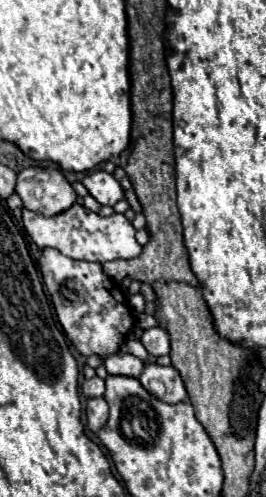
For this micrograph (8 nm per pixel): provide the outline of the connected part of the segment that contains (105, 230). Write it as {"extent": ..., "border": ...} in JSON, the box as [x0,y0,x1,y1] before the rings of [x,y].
{"extent":[22,204,142,262],"border":[[[74,204],[66,212],[52,218],[46,218],[30,210],[22,210],[22,222],[30,238],[38,244],[38,248],[46,248],[46,246],[56,248],[72,260],[86,260],[86,262],[108,262],[116,258],[130,260],[130,258],[140,256],[140,250],[142,250],[142,246],[134,238],[136,230],[126,220],[124,214],[112,214],[104,218],[100,214],[86,210],[80,204]]]}

